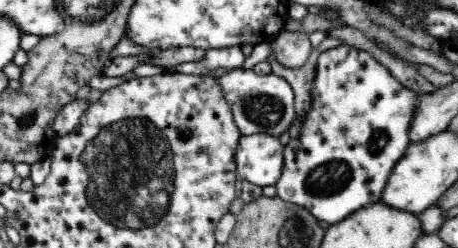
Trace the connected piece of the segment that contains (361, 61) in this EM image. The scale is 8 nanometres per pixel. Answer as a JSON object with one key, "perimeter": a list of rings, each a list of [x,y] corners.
{"perimeter":[[[341,44],[319,53],[310,95],[312,104],[306,116],[303,117],[300,136],[298,138],[291,138],[289,143],[284,146],[283,171],[281,171],[279,181],[275,183],[276,195],[283,199],[283,201],[309,208],[319,221],[339,223],[341,219],[345,219],[353,211],[357,211],[357,209],[361,209],[361,207],[365,207],[369,203],[372,204],[381,200],[382,191],[385,185],[387,185],[387,179],[389,179],[391,171],[393,171],[395,164],[403,158],[410,144],[409,127],[411,127],[411,119],[417,113],[417,106],[415,105],[419,101],[420,93],[403,85],[371,52],[365,49],[354,48],[348,44]]]}

